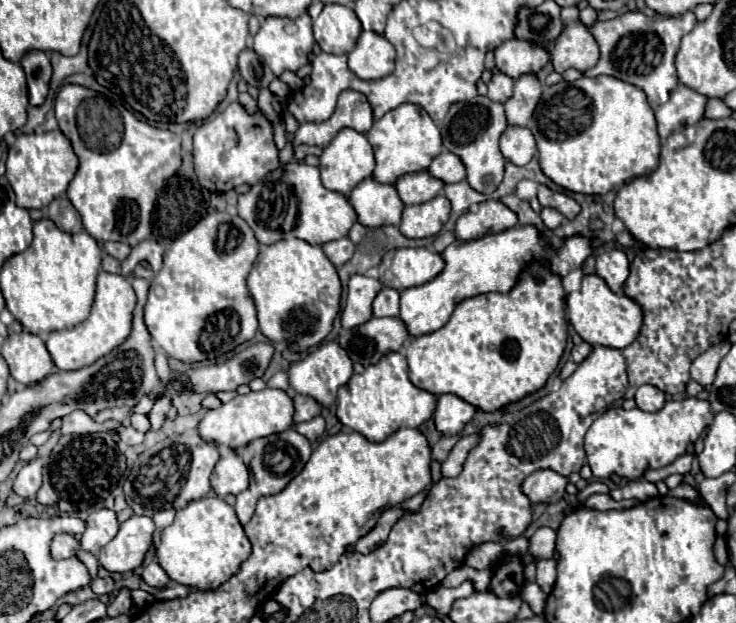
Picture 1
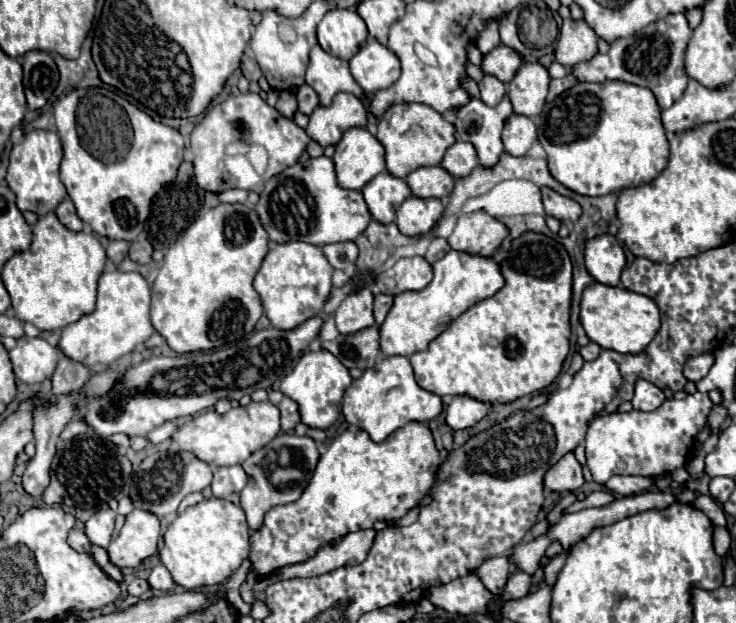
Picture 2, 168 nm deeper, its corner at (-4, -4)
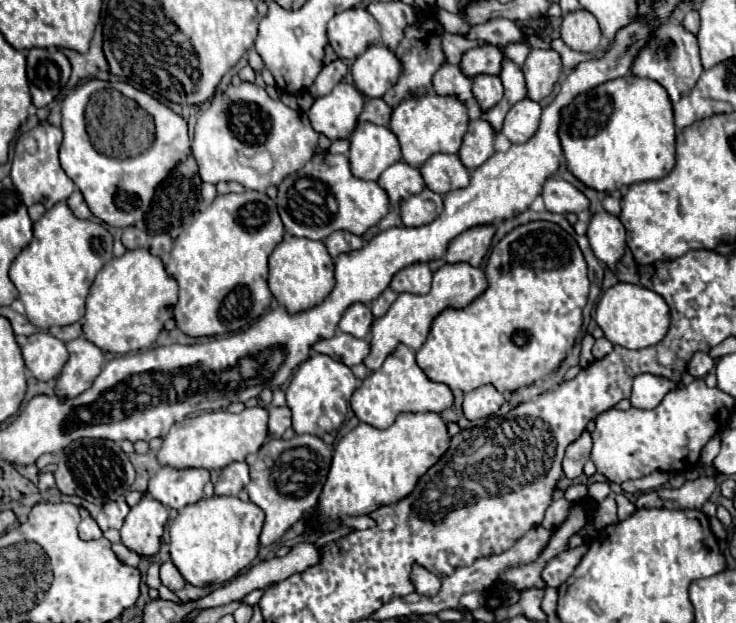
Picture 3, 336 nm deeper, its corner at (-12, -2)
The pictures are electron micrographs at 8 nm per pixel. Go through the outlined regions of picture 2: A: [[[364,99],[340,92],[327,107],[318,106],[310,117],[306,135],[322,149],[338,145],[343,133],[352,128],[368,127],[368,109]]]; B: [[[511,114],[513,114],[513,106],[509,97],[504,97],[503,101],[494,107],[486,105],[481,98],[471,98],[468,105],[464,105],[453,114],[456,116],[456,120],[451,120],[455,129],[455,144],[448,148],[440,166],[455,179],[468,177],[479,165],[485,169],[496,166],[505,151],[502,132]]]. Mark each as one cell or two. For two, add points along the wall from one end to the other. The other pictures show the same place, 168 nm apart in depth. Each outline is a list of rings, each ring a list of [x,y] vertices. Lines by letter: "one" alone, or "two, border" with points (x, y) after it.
A: one
B: two, border (455, 142), (467, 142), (475, 150), (479, 164)

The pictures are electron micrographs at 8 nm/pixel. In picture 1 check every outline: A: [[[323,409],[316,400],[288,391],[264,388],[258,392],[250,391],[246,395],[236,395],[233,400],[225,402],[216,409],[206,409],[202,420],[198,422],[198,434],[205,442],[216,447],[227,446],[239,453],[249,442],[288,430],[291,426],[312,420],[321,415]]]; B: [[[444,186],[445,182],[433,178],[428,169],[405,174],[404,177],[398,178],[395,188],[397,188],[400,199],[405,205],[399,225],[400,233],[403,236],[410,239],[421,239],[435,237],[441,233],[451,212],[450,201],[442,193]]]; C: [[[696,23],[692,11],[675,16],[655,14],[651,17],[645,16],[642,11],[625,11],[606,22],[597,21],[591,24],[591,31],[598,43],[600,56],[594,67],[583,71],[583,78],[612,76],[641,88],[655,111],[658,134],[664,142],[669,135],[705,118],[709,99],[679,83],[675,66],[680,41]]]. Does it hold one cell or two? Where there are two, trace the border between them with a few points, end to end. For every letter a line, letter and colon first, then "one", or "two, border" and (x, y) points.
A: two, border (287, 391), (286, 393), (293, 404), (291, 416), (293, 425)
B: two, border (441, 192), (438, 192), (426, 201), (405, 205)
C: two, border (679, 83), (669, 94), (668, 99), (654, 110)

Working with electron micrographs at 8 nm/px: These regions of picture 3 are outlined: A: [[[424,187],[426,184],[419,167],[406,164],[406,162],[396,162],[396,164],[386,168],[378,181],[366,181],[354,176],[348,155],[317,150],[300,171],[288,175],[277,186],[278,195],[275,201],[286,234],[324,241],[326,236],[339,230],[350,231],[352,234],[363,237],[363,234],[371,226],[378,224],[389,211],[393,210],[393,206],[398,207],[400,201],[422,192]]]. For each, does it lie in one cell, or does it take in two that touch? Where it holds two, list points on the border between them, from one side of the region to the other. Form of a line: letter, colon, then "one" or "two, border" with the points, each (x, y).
A: two, border (377, 181), (387, 194), (387, 198), (392, 206)

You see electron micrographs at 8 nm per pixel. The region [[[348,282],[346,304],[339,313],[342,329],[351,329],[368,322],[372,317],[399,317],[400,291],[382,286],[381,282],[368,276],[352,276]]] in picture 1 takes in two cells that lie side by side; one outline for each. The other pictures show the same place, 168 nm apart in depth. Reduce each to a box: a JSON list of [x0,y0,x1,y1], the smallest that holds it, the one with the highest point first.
[[339,274,383,329],[373,287,400,317]]

